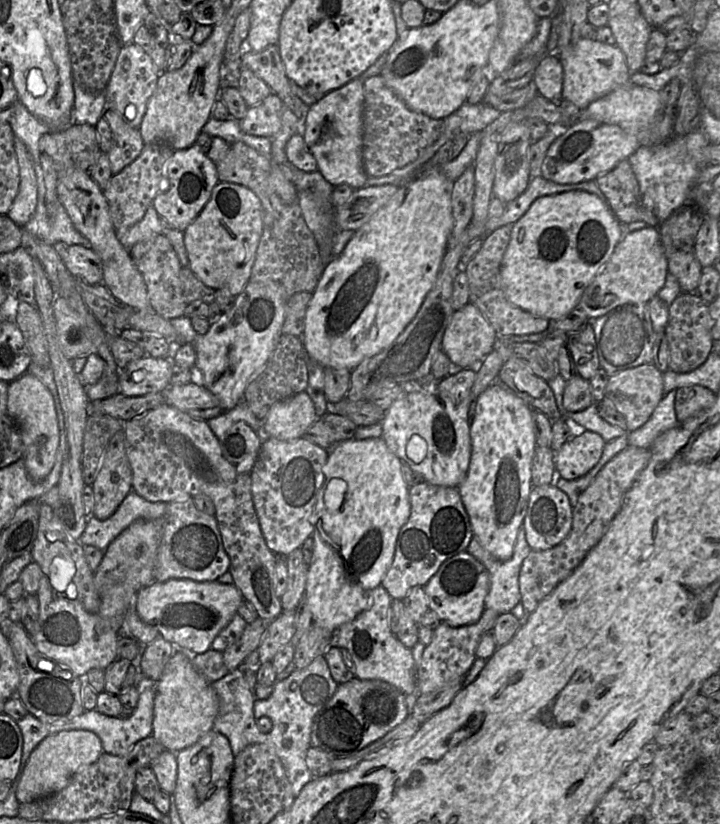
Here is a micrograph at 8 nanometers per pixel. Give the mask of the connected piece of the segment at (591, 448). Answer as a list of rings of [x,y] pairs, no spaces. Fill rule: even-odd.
[[[591,431],[571,437],[558,451],[554,451],[556,470],[566,480],[584,476],[600,460],[605,443],[598,433]]]

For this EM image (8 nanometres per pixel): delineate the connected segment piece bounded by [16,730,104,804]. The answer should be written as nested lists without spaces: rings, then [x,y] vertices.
[[[66,730],[43,739],[32,751],[17,785],[18,802],[30,803],[64,789],[83,767],[98,760],[103,753],[100,738],[89,730]]]

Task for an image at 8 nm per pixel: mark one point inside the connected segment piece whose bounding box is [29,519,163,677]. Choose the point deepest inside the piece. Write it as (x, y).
(66, 634)

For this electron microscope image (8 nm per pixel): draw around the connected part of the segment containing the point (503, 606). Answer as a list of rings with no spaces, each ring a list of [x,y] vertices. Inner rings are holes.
[[[523,528],[518,531],[512,557],[506,561],[494,558],[477,538],[472,538],[466,551],[478,559],[490,574],[490,588],[485,598],[485,608],[503,614],[510,612],[521,601],[520,569],[531,550]]]

